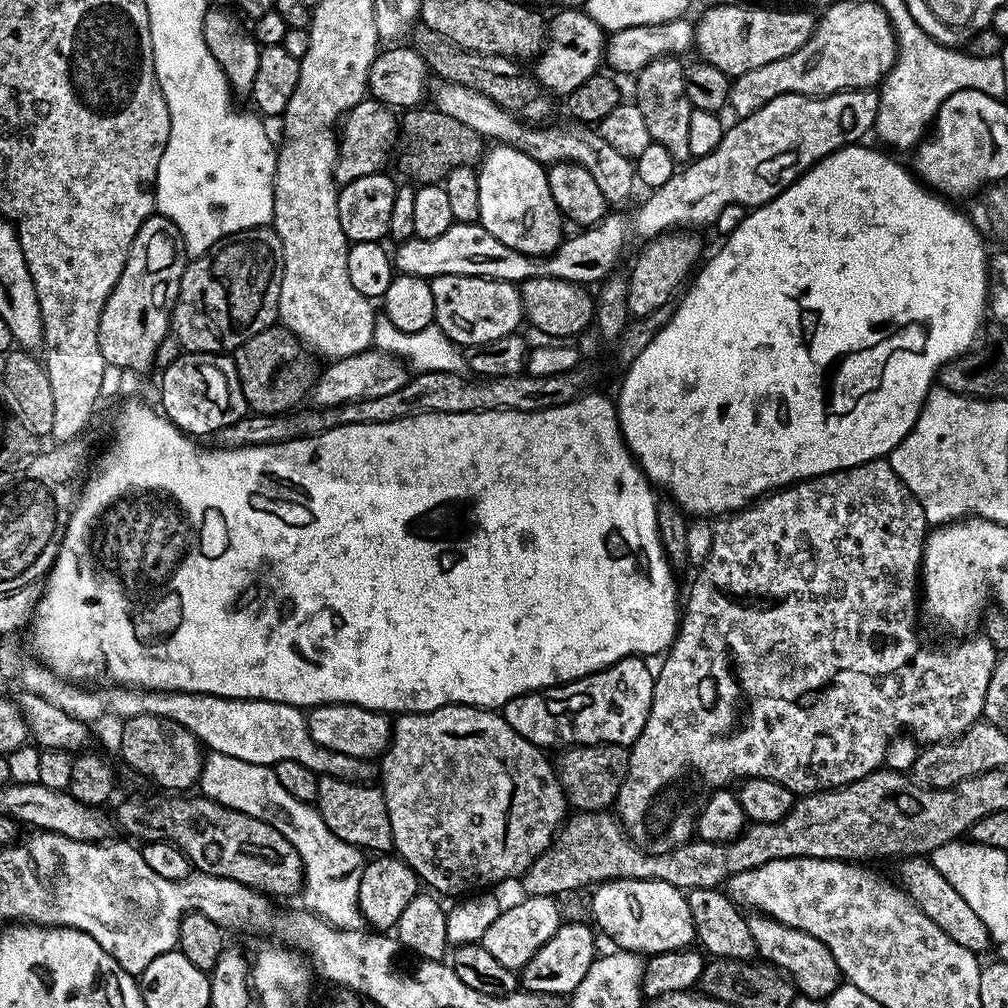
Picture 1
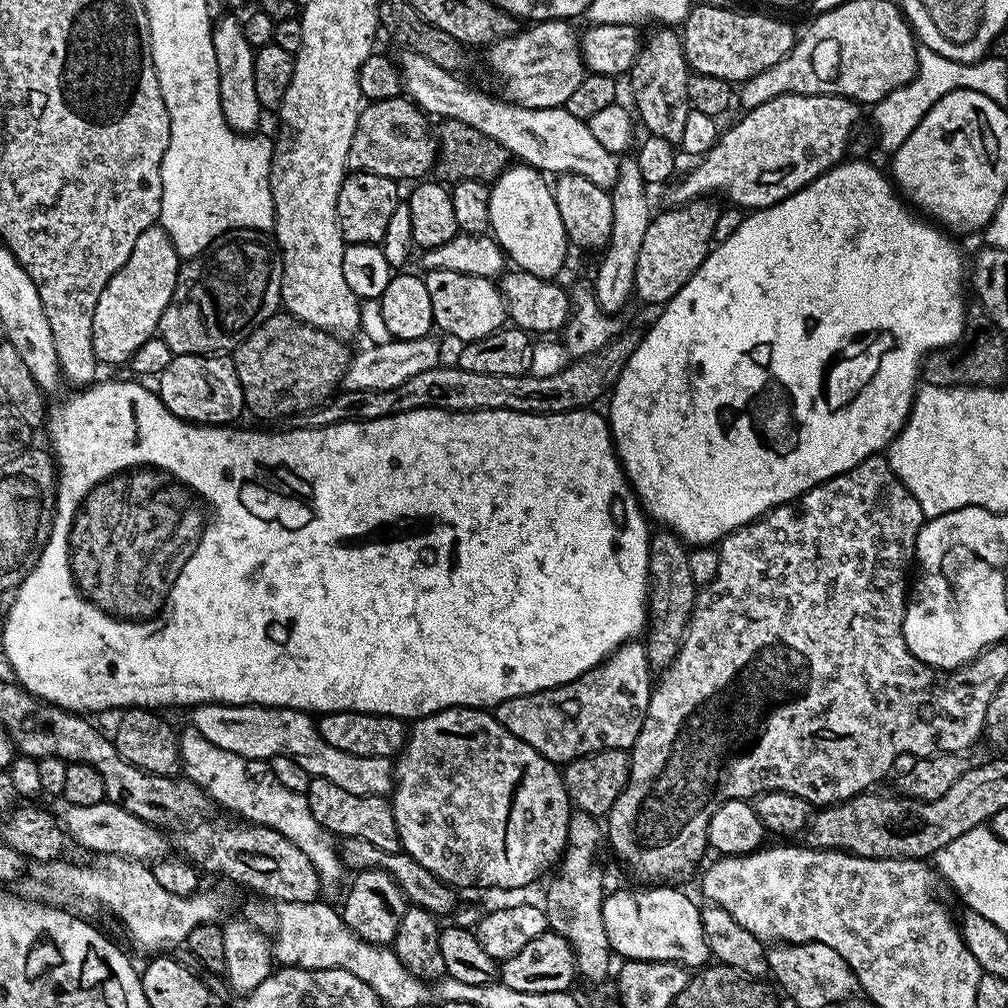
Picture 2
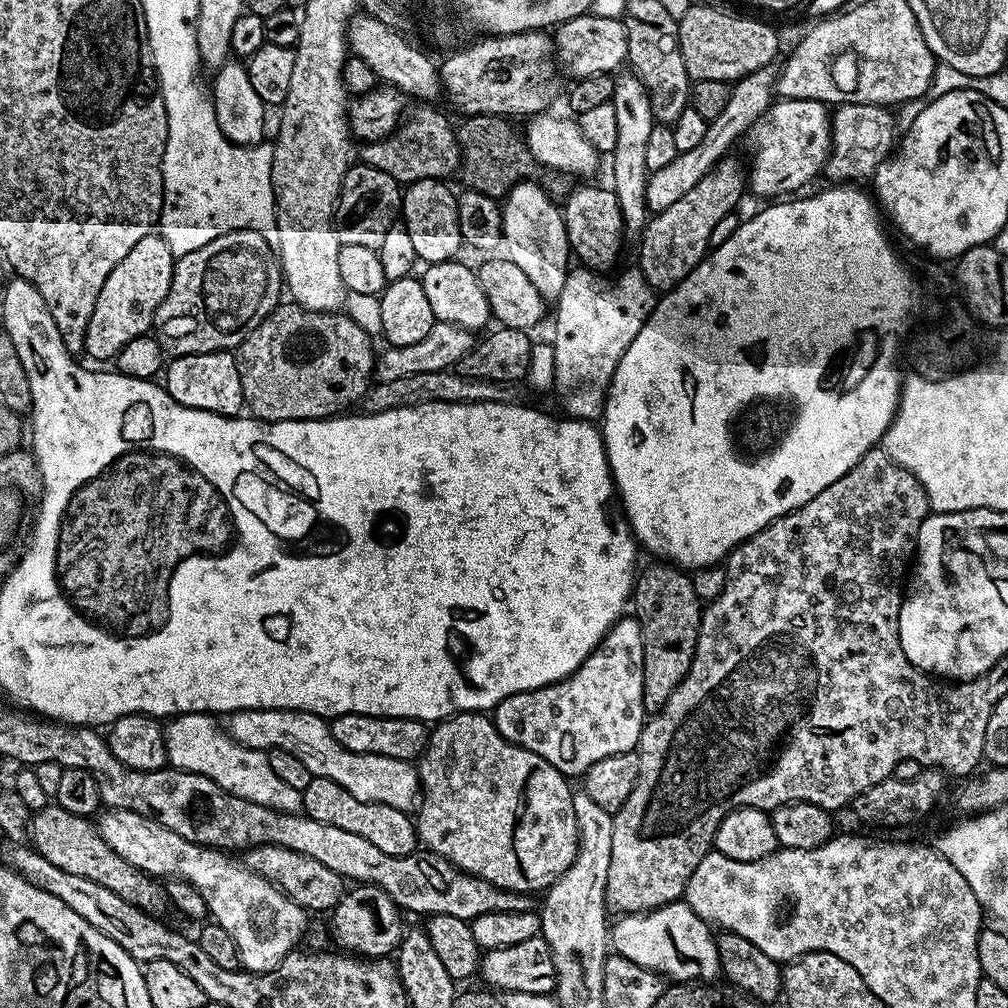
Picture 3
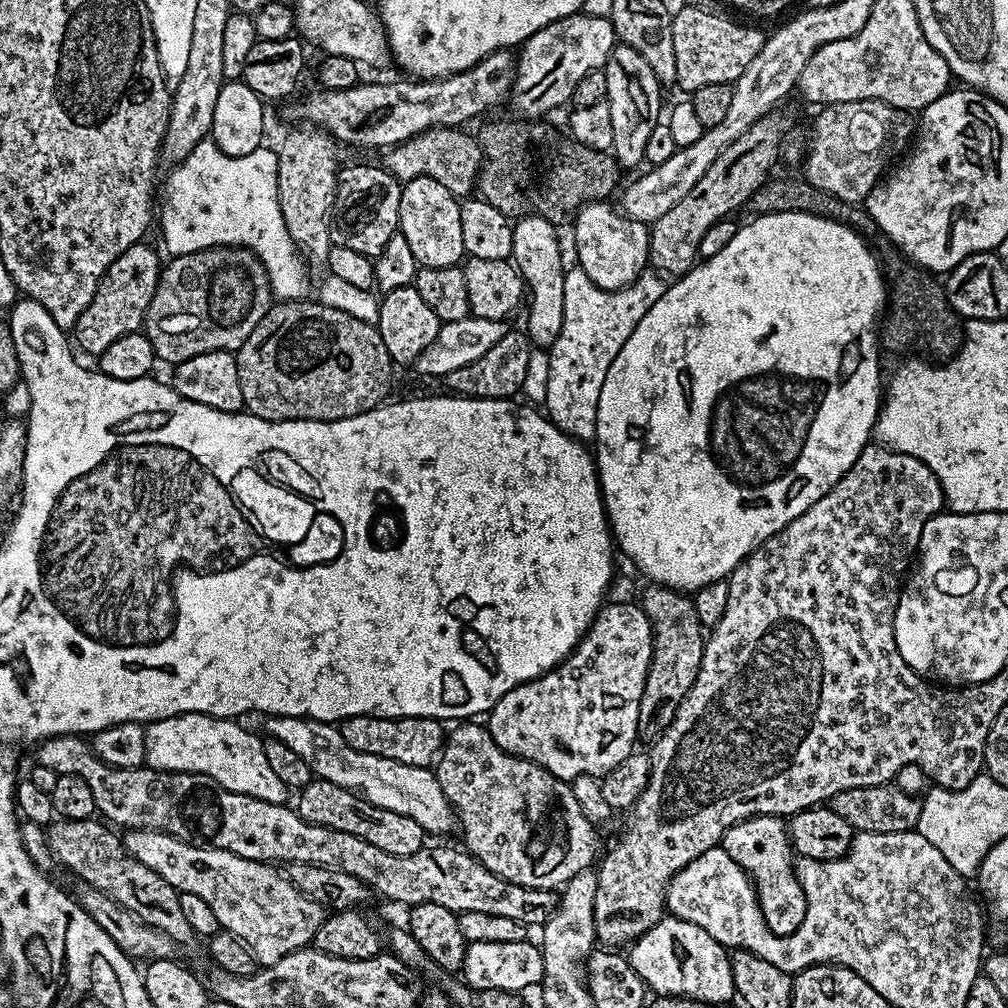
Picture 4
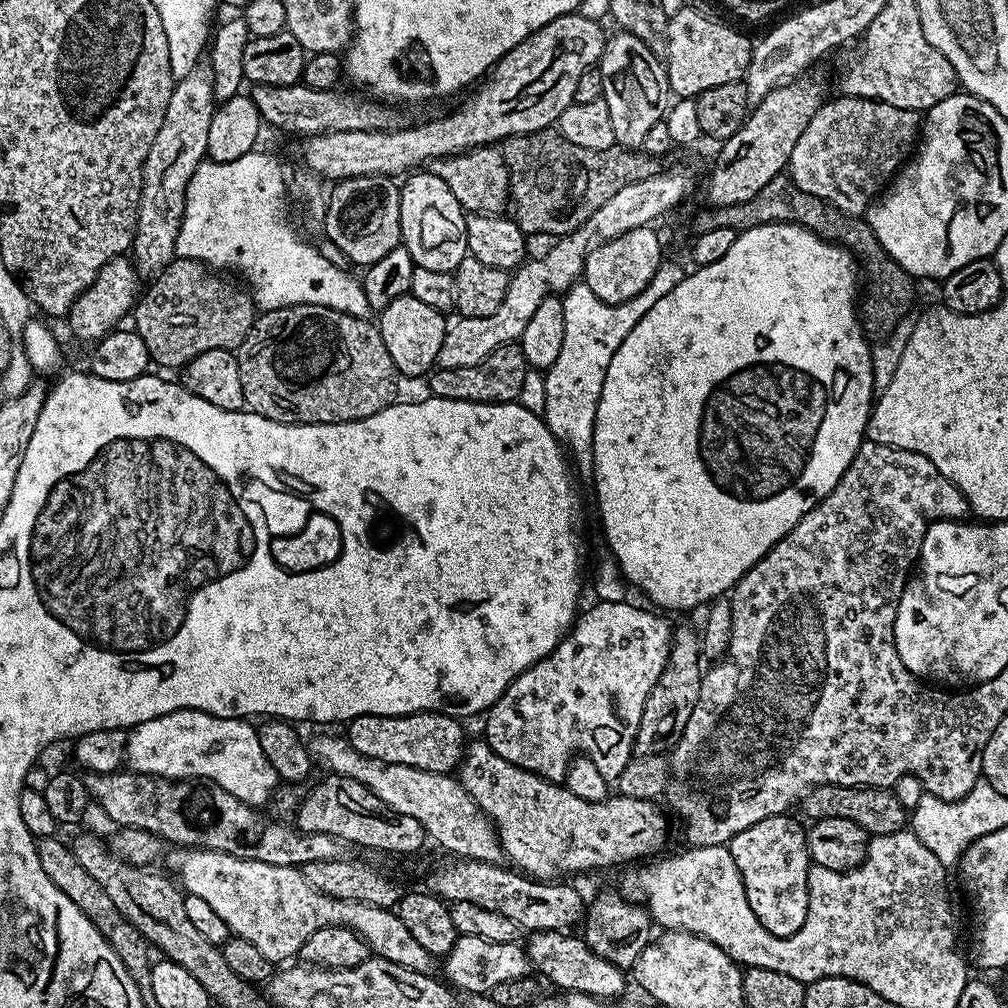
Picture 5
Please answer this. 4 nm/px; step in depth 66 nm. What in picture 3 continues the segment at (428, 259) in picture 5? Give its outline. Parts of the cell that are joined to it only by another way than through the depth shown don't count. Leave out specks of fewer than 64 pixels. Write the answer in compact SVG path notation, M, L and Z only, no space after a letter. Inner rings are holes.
M416 180L402 192L402 223L410 230L417 261L425 265L451 260L462 248L460 223L456 209L455 191L447 188L444 180Z

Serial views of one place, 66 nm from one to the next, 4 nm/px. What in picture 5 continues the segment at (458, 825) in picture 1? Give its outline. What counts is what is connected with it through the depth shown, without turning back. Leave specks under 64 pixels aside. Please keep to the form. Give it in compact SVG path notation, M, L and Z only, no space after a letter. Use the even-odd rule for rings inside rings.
M477 738L465 747L458 779L470 798L476 800L476 805L492 821L503 855L509 856L519 871L538 880L552 882L563 877L560 876L563 872L588 872L591 868L608 868L611 864L624 864L642 856L655 857L655 852L668 840L668 820L664 817L665 809L660 809L659 803L619 794L609 795L602 802L586 802L565 788L563 783L547 780L506 762L506 758L498 758L483 738Z

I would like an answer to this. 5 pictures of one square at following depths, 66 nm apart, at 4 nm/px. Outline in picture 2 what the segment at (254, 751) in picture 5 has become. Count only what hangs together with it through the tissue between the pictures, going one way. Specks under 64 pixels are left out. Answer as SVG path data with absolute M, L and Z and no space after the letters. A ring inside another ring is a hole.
M191 726L185 728L185 732L179 733L180 763L183 775L193 780L206 795L211 797L215 805L222 804L234 812L241 812L244 815L241 817L245 821L259 824L265 828L273 828L286 838L290 838L290 842L294 842L298 846L298 850L302 850L302 854L306 854L306 858L310 858L310 862L314 862L316 873L319 874L325 885L336 884L343 878L344 872L346 873L346 865L340 859L337 845L320 827L314 814L310 814L308 797L305 793L286 790L286 786L282 786L282 782L278 782L278 778L274 778L274 770L269 761L251 760L250 758L241 758L238 754L230 754L230 750L222 750L222 746L214 746L214 742L210 742L198 729Z

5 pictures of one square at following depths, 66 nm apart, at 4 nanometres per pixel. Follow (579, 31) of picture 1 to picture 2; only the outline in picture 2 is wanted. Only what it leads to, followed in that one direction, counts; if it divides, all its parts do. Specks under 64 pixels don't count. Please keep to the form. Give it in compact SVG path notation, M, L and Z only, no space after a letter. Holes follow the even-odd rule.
M541 20L521 27L512 36L495 40L487 45L488 68L500 83L503 99L522 108L563 108L566 98L574 94L574 89L586 74L586 65L580 54L580 36L571 28L568 20Z

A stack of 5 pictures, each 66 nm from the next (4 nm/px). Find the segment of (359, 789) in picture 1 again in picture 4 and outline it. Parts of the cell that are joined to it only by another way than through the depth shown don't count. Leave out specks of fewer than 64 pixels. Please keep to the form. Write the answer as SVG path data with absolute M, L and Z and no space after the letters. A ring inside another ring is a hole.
M313 779L305 788L299 789L298 796L298 811L306 822L354 834L378 846L378 850L386 850L386 854L409 856L425 847L426 833L422 826L418 826L418 822L414 822L414 818L406 818L406 814L394 814L394 810L382 810L382 806L374 806L342 786L334 786L334 782Z

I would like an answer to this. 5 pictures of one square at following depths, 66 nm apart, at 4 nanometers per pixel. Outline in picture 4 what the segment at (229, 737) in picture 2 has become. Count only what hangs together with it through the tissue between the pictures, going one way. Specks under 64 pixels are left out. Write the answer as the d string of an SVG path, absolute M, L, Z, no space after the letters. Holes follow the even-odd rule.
M273 716L267 721L271 739L285 743L310 766L313 777L334 782L355 792L366 802L382 806L382 810L394 810L394 814L406 814L414 818L425 833L448 832L454 828L454 809L446 798L432 768L406 766L406 762L394 762L390 758L378 758L378 754L362 754L354 750L346 738L342 738L339 727L326 720L306 720L302 716Z

